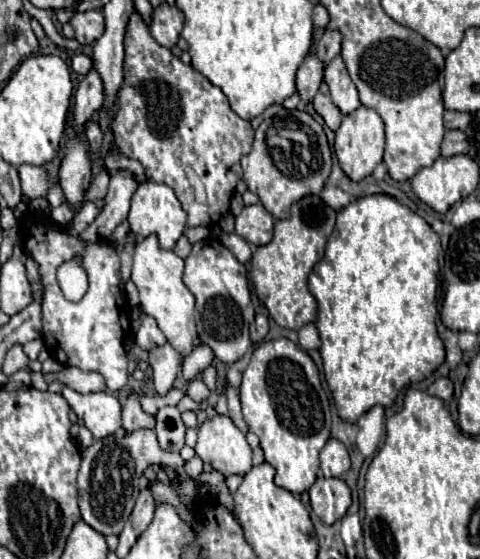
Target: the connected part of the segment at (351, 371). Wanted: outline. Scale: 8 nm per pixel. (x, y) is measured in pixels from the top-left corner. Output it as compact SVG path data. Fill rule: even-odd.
M386 194L358 198L338 212L326 254L312 268L308 286L318 302L316 328L322 340L324 378L342 420L358 422L374 406L390 408L406 386L428 378L444 362L444 344L434 324L438 314L438 252L440 238L428 222Z

